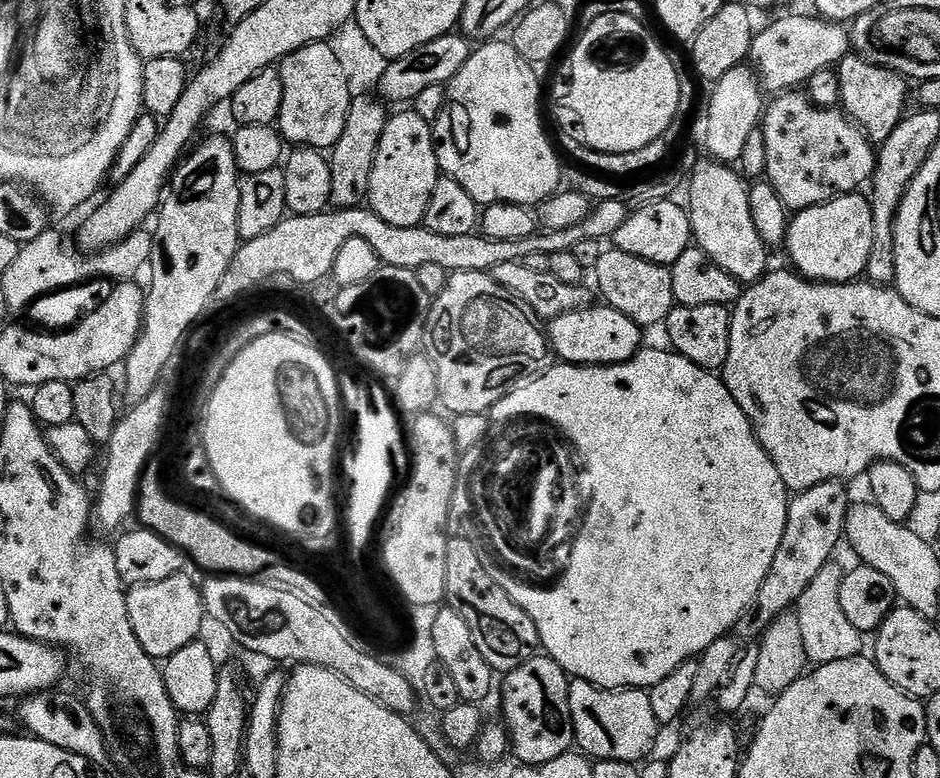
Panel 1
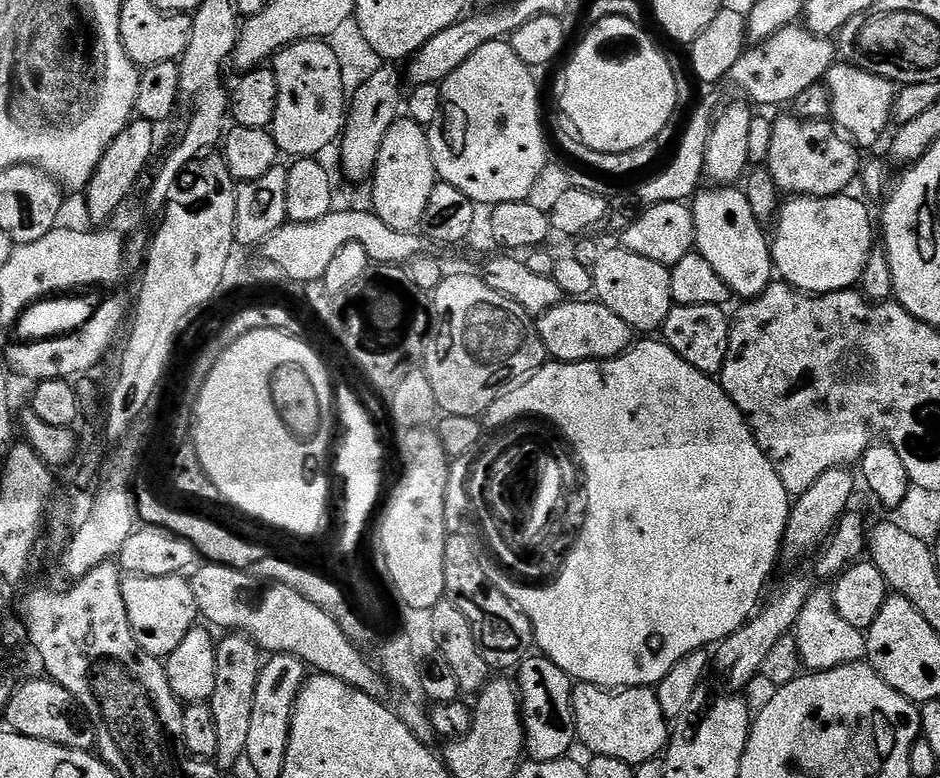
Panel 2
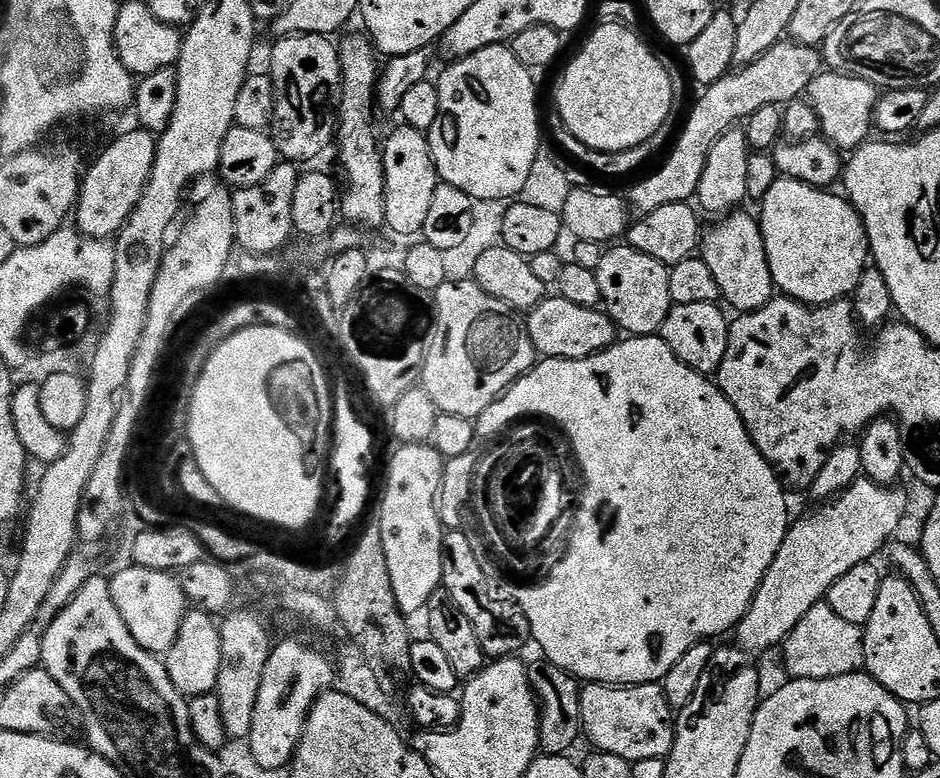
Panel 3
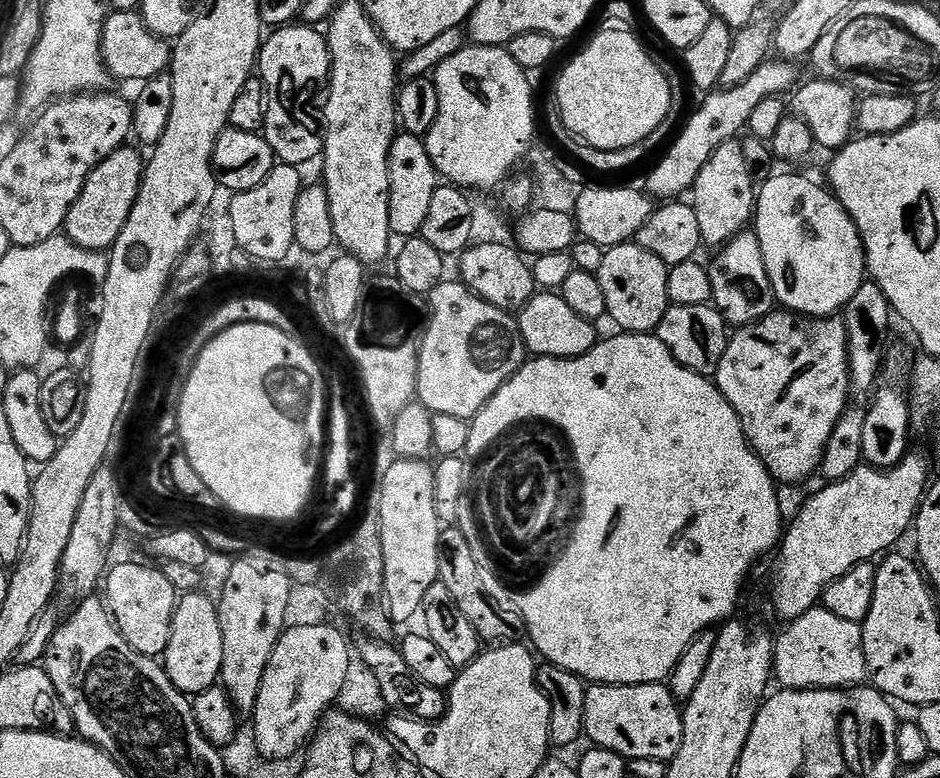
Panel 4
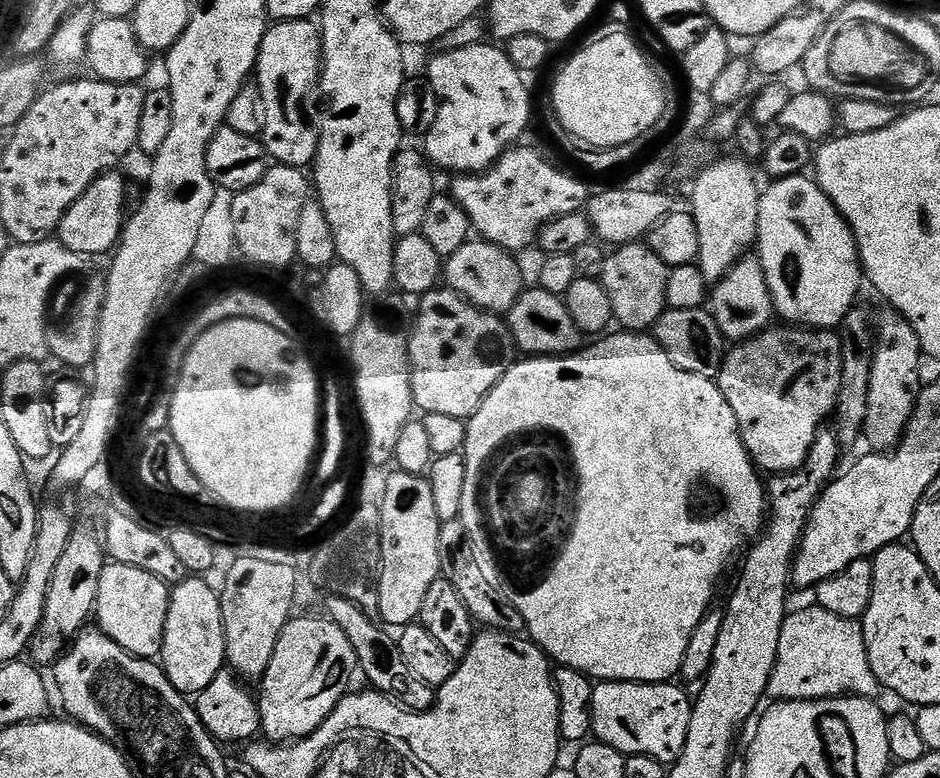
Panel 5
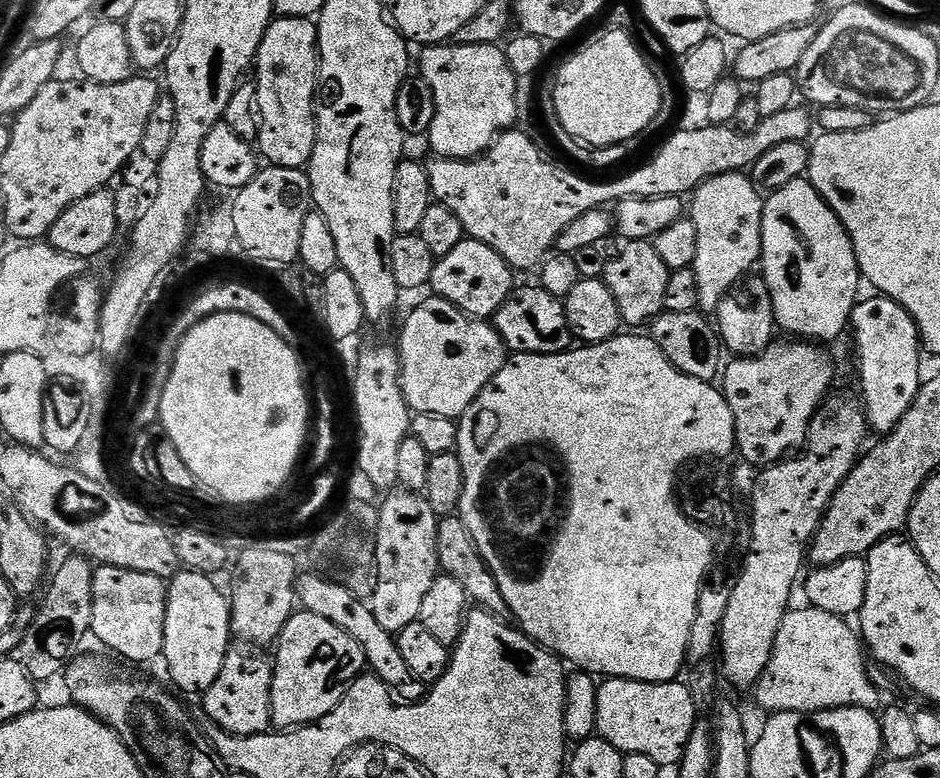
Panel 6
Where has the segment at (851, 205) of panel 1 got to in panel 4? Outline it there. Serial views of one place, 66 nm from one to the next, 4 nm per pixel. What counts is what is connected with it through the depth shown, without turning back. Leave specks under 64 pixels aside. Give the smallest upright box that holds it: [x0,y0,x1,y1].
[754,175,866,318]

